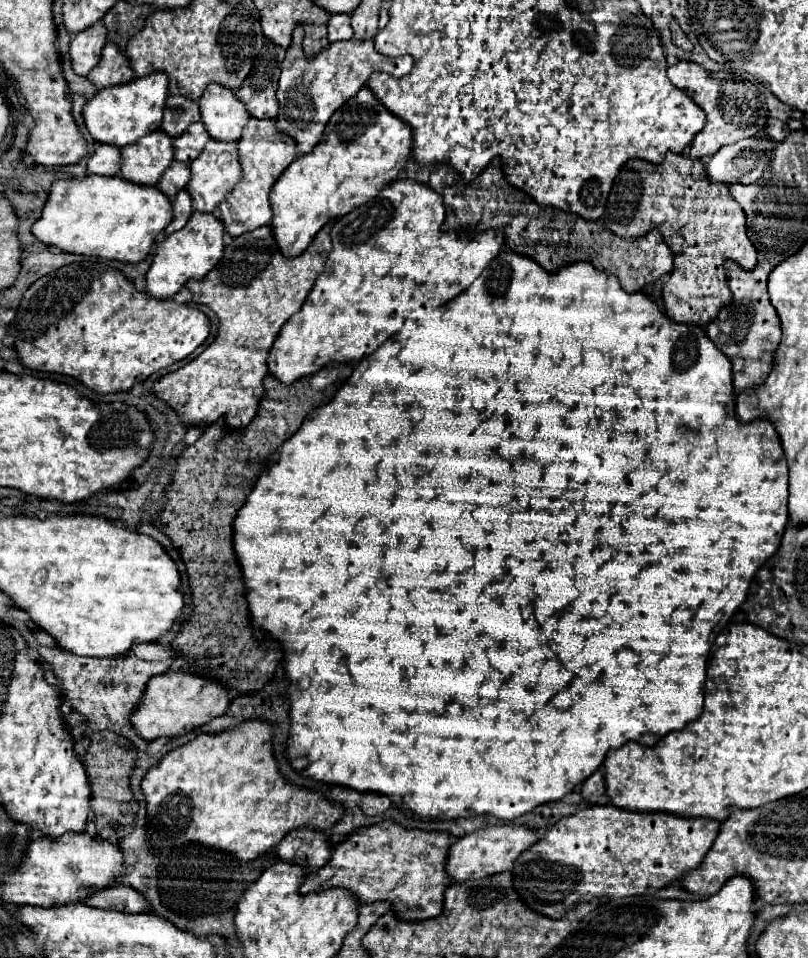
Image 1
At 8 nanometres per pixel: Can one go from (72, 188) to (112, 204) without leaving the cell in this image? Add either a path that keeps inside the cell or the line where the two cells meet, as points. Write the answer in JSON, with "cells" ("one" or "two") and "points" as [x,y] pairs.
{"cells":"one","points":[[107,204]]}

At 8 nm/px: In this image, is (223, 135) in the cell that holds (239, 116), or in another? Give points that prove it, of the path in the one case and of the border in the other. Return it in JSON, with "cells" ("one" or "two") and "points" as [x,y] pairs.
{"cells":"one","points":[[225,131]]}

